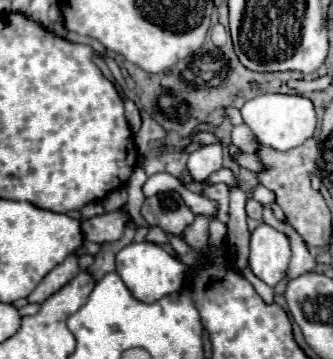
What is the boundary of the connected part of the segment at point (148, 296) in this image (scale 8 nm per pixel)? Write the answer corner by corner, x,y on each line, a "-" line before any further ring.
132,242
126,248
122,248
116,254
116,272
120,274
132,296
146,304
152,304
172,292
182,290
192,276
190,268
186,268
178,258
168,254
160,244
152,244
152,242
140,242
140,244

